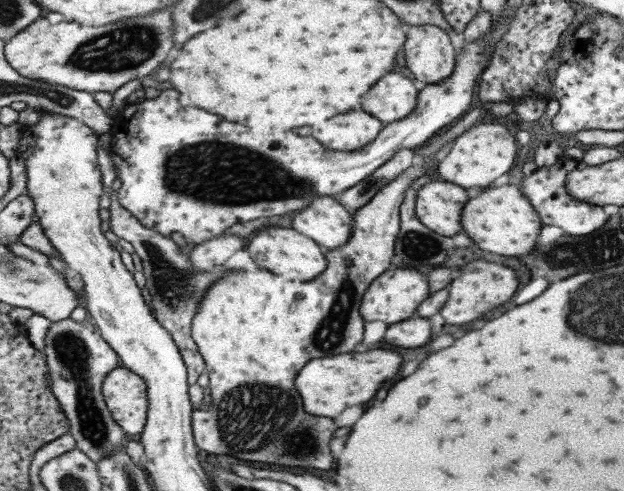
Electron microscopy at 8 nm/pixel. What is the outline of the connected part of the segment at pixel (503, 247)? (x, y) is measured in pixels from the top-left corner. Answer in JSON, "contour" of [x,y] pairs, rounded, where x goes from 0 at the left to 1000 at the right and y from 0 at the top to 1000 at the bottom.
{"contour":[[[801,371],[801,383],[782,383],[766,403],[756,403],[747,420],[744,436],[744,468],[782,513],[801,517],[801,521],[840,521],[849,517],[859,501],[859,481],[865,473],[865,448],[861,430],[849,420],[830,383],[821,375]]]}

